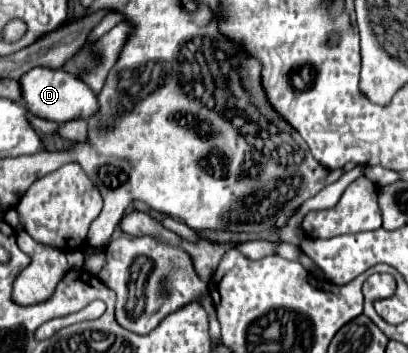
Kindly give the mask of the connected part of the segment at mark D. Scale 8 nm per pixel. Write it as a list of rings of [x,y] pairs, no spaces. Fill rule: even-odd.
[[[33,68],[29,72],[25,72],[19,78],[21,84],[21,98],[23,98],[23,106],[45,120],[53,120],[57,124],[69,122],[73,118],[89,118],[89,114],[97,112],[97,96],[95,92],[79,78],[75,78],[73,74],[65,72],[65,70],[53,70],[53,68]]]

